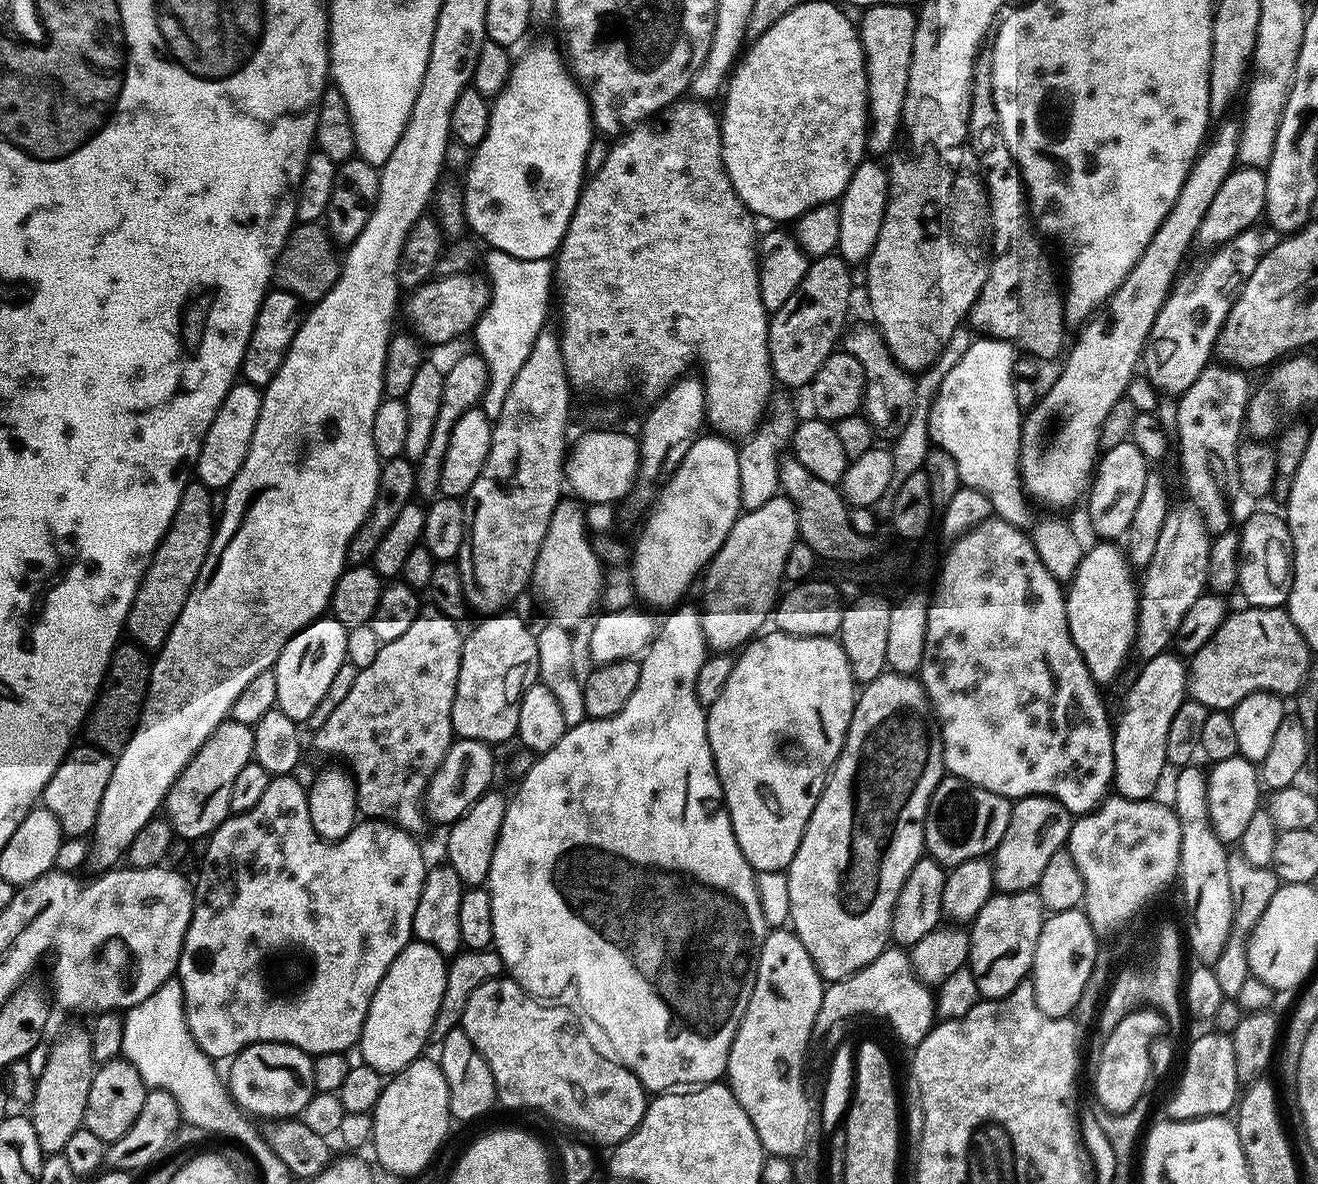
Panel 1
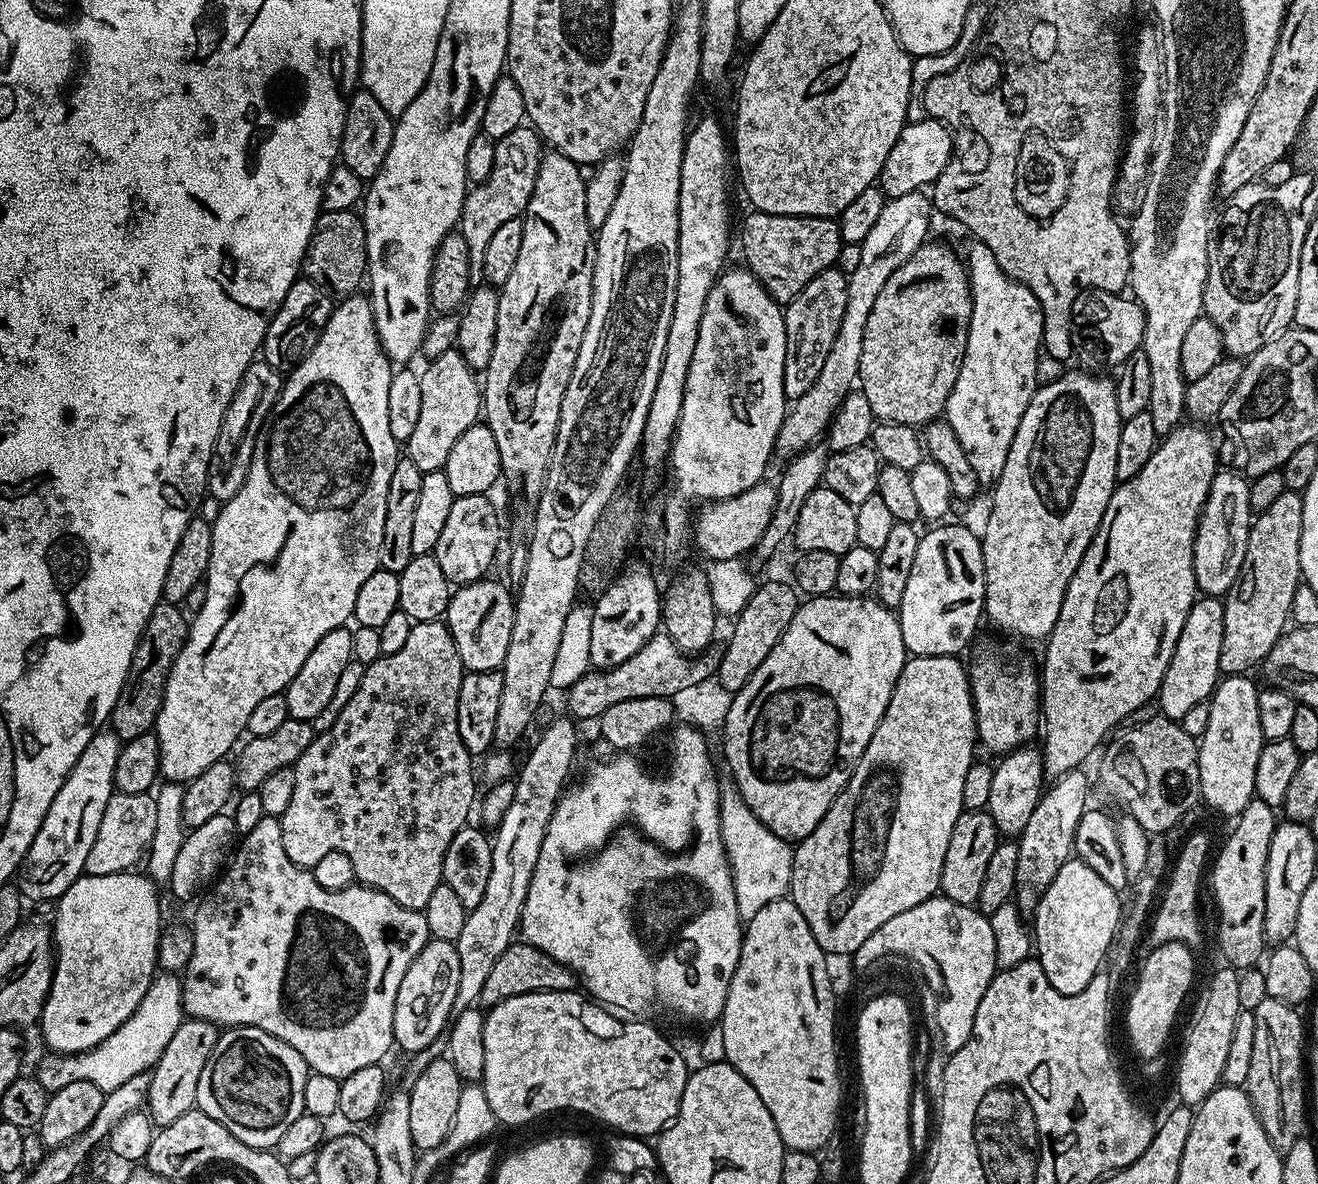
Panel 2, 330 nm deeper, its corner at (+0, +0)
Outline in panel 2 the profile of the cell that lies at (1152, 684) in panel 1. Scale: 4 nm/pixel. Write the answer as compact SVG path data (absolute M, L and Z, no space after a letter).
M1201 595L1190 606L1190 614L1186 614L1182 634L1178 634L1178 642L1174 646L1170 666L1166 666L1166 674L1162 678L1158 693L1159 711L1168 719L1183 721L1184 716L1190 714L1193 706L1208 700L1216 691L1216 685L1222 676L1218 666L1218 654L1222 650L1223 625L1224 601L1221 597Z

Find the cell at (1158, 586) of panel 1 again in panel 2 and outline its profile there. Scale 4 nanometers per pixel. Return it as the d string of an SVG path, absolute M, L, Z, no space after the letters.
M1231 470L1217 471L1214 482L1210 482L1210 494L1196 519L1194 534L1194 578L1197 589L1205 596L1227 596L1242 570L1254 519L1248 486L1245 477Z

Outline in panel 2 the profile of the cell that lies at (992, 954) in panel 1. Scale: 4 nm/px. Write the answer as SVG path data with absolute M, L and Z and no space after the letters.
M1077 770L1055 777L1045 787L1038 806L1034 806L1034 814L1030 814L1030 822L1026 822L1026 826L1020 831L1016 845L1016 849L1018 850L1018 866L1014 903L1022 913L1035 913L1042 894L1048 889L1050 882L1054 882L1054 874L1058 874L1058 870L1062 870L1062 866L1068 860L1073 859L1074 834L1078 830L1078 818L1082 818L1082 814L1086 811L1086 805L1089 803L1087 800L1088 776L1084 773L1084 770Z

